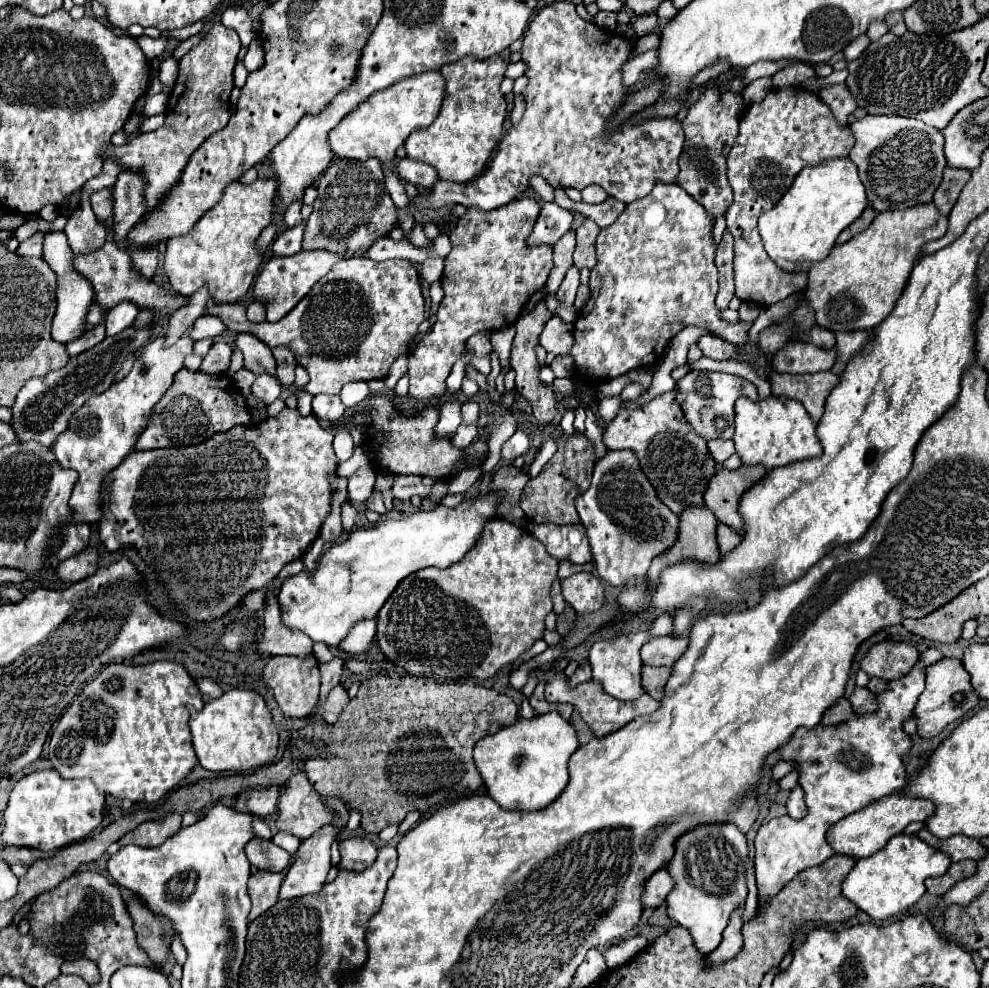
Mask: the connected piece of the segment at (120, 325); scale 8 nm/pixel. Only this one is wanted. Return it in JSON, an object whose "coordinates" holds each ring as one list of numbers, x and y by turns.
{"coordinates":[[122,302,122,304,116,304,114,308,110,308,106,312,106,336,116,336,124,328,128,328,134,322,134,318,138,316,138,312,140,312,140,308,134,302]]}

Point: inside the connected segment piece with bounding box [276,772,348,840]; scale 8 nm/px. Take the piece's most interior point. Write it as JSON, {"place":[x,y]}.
{"place":[303,811]}

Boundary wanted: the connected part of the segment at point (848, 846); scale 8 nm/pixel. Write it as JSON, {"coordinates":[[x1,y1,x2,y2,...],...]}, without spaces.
{"coordinates":[[890,794,880,798,878,802,868,804,866,808,842,818,828,830,828,842,836,850,836,854,846,854,854,858,866,858,878,852,892,836,900,834,910,822,926,822,936,810,932,800,912,798,908,794]]}

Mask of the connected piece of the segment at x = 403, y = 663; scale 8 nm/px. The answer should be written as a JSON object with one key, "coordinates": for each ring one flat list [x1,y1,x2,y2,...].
{"coordinates":[[490,520,482,538,464,560,446,570,424,568,422,572,402,580,378,614,378,648,388,660,412,676,438,676,452,680,466,676,478,680,490,678,544,636,544,620,552,610,550,588,556,572,558,560,546,552,542,542,534,540,524,528,506,520]]}

